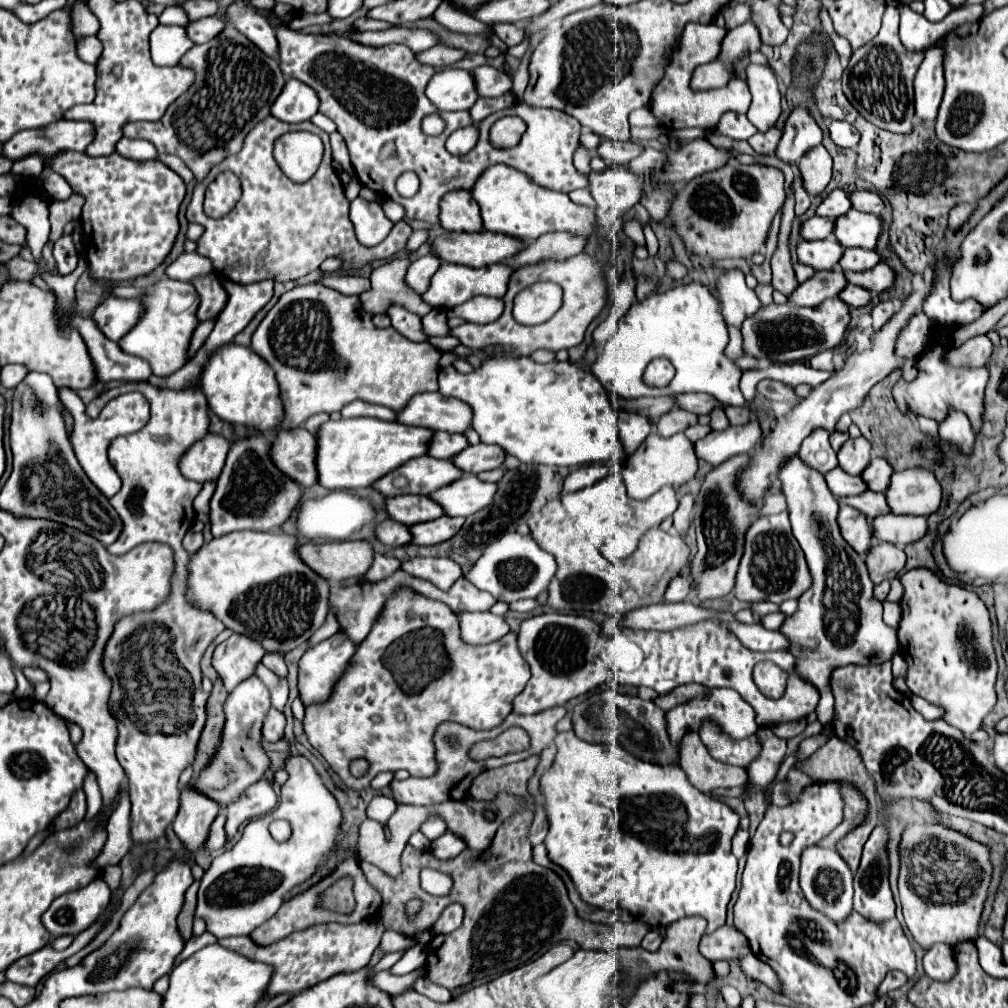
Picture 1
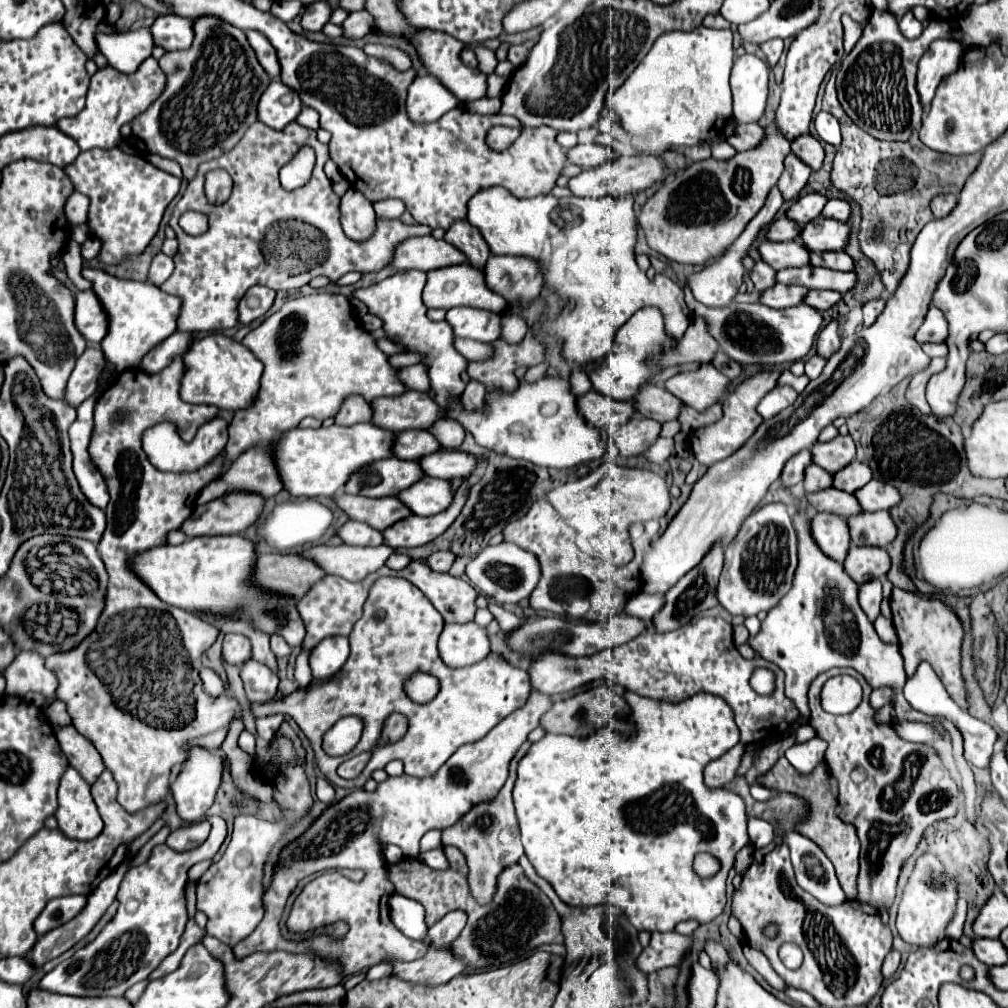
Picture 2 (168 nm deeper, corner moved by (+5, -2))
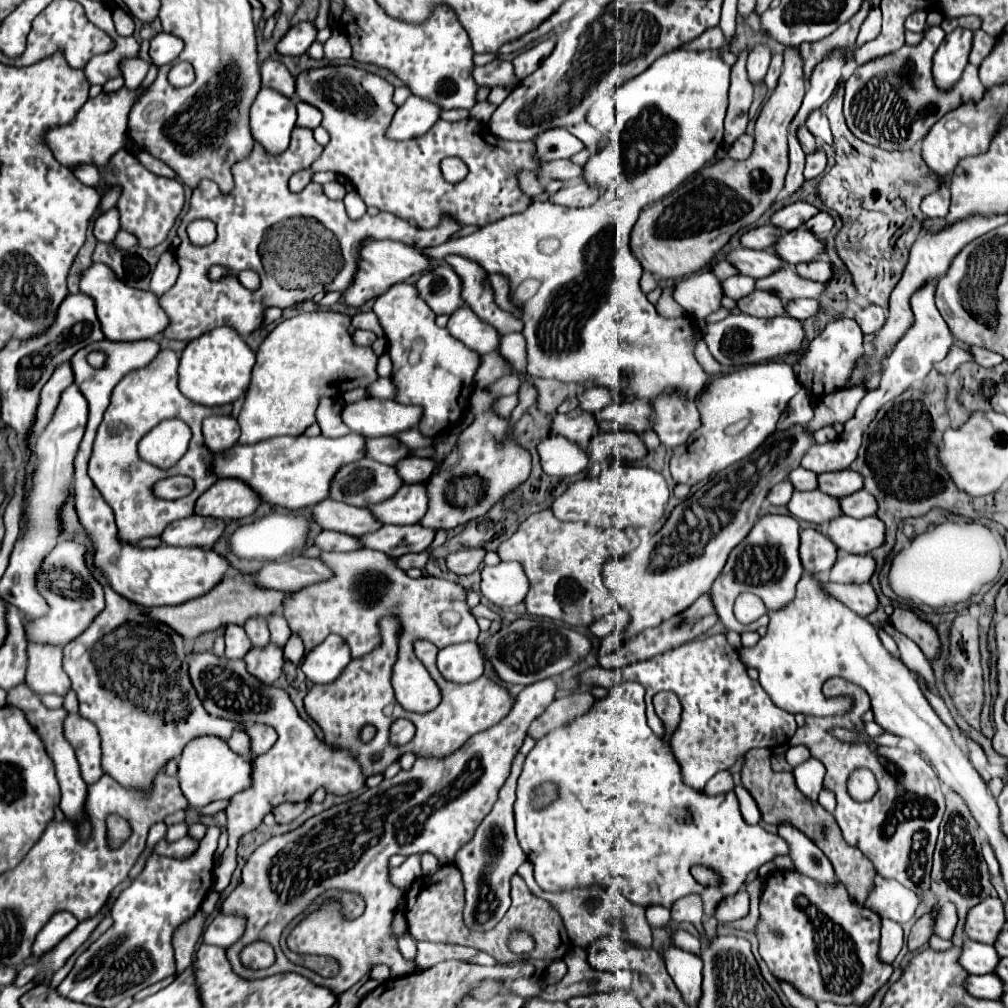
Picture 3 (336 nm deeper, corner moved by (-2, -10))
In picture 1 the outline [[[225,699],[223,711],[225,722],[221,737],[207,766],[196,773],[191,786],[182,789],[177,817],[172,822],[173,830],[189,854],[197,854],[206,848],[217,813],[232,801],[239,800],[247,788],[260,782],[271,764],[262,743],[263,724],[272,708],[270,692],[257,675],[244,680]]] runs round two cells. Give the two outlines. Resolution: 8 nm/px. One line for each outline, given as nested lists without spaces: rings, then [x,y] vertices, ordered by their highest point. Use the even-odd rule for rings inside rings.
[[[254,675],[238,684],[228,695],[223,705],[225,722],[218,745],[207,766],[195,774],[191,783],[195,791],[216,802],[220,809],[226,808],[232,801],[239,800],[247,788],[260,782],[271,764],[266,750],[261,746],[264,720],[272,708],[268,688]]]
[[[192,786],[182,789],[173,830],[189,854],[197,854],[206,848],[206,842],[220,806]]]

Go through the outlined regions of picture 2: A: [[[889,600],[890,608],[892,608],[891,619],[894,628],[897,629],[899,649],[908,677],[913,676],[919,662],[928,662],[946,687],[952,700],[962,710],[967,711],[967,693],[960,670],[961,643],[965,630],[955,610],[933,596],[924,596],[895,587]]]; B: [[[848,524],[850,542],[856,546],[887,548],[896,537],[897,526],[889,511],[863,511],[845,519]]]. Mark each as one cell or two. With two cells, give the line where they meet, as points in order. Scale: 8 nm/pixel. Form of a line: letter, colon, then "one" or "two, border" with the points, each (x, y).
A: one
B: one

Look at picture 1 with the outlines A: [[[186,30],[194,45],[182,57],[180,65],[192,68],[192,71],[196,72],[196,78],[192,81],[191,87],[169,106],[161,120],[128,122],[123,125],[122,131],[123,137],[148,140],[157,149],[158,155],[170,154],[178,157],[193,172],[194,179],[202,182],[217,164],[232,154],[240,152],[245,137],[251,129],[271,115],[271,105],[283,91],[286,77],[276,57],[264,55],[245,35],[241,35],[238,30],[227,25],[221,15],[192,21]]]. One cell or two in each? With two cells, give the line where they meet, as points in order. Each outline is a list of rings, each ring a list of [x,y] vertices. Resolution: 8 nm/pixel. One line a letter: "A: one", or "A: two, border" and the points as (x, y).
A: two, border (227, 26), (208, 41), (194, 45)

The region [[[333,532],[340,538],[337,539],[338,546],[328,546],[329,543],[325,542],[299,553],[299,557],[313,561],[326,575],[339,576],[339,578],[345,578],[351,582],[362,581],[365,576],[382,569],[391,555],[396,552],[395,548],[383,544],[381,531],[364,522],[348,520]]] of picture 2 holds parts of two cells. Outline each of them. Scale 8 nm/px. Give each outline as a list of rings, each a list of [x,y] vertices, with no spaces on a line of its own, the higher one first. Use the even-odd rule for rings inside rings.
[[[348,520],[333,532],[340,538],[337,539],[338,542],[349,546],[373,547],[381,546],[383,543],[381,531],[364,524],[364,522]]]
[[[328,542],[299,553],[299,557],[317,564],[326,575],[339,576],[351,582],[362,581],[365,576],[382,569],[395,548],[386,546],[349,546],[341,542],[328,546]]]

